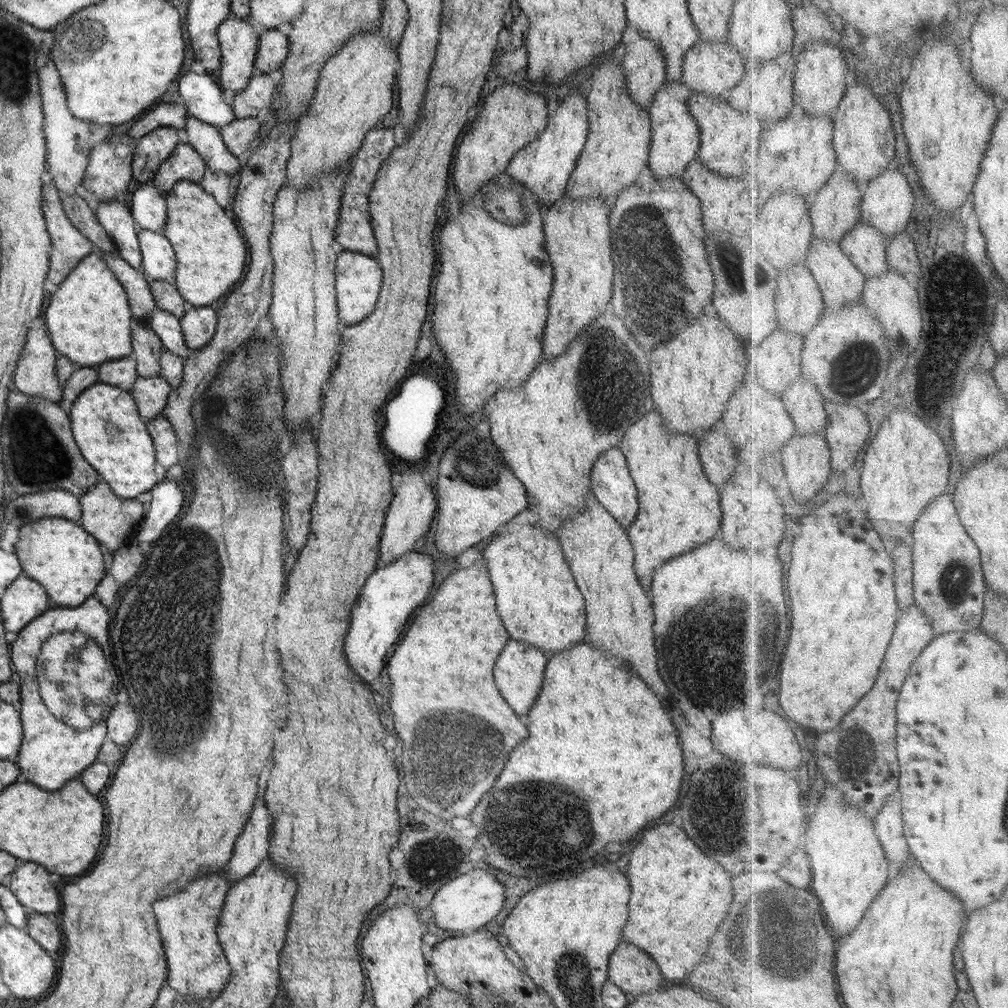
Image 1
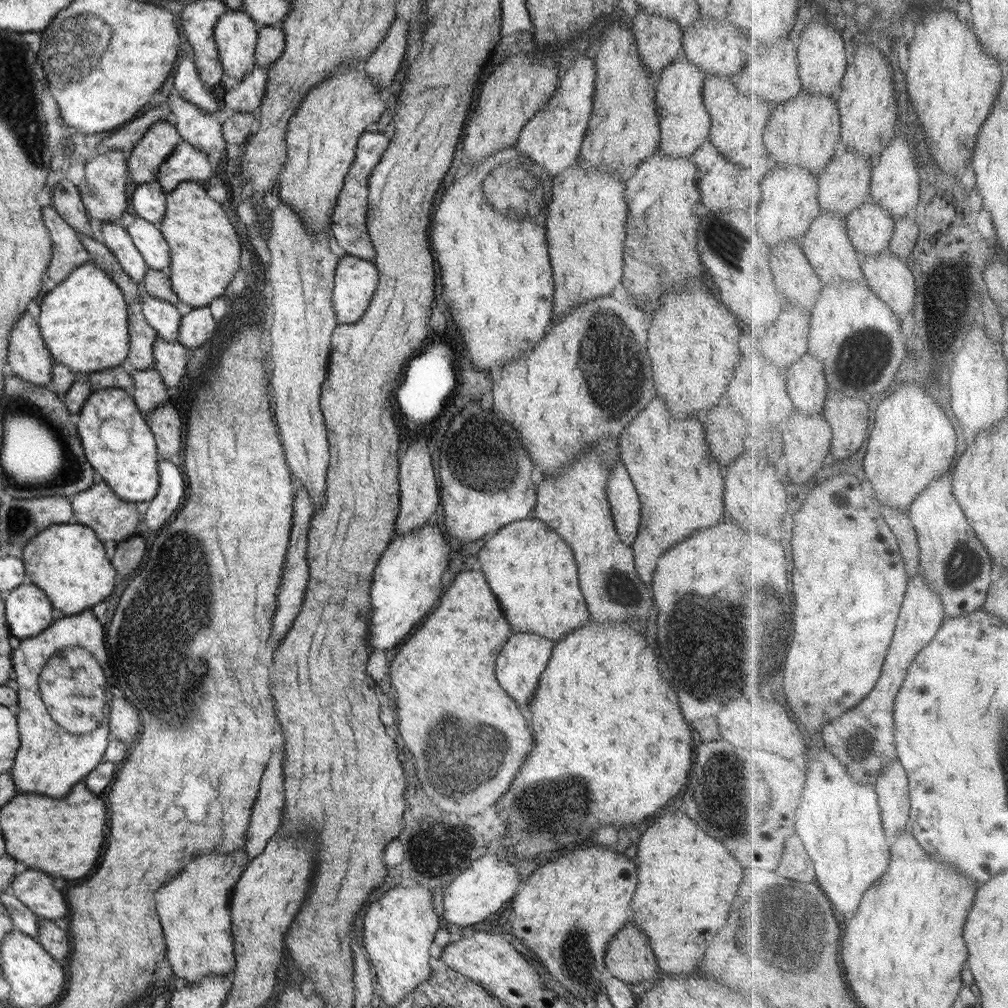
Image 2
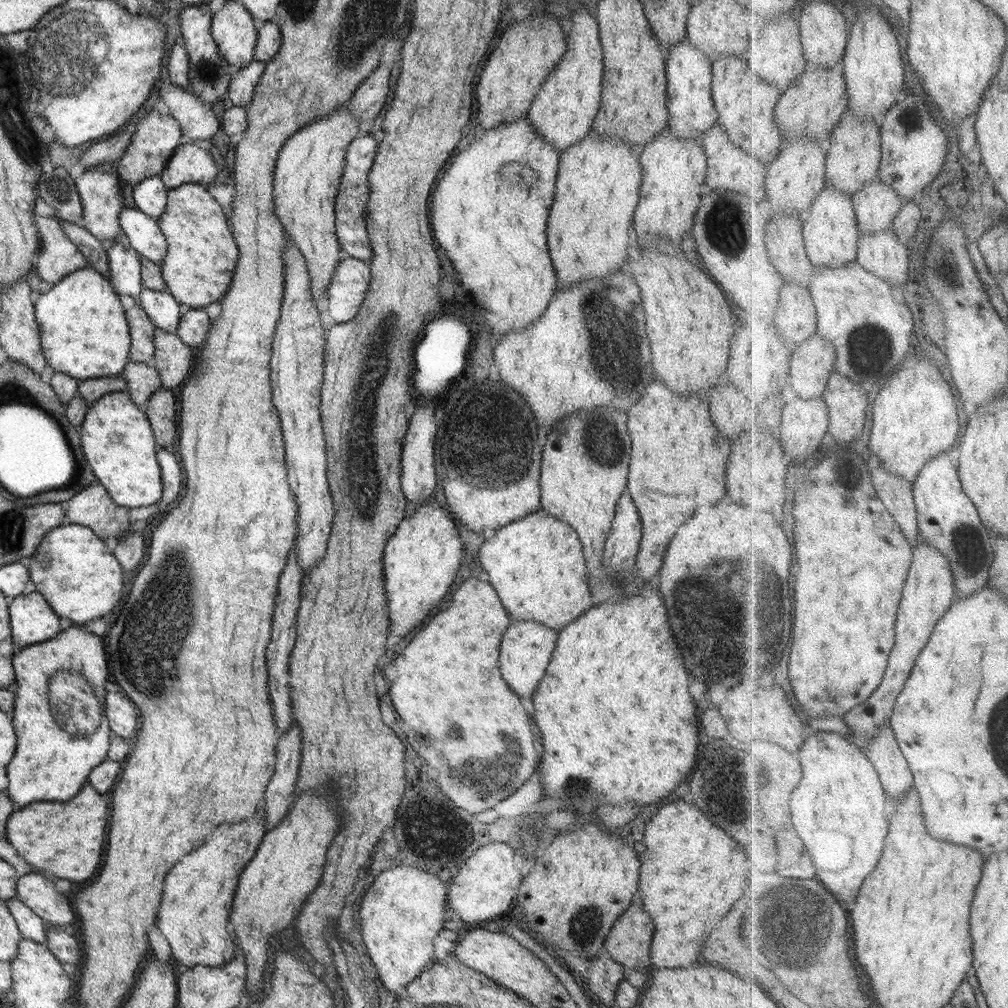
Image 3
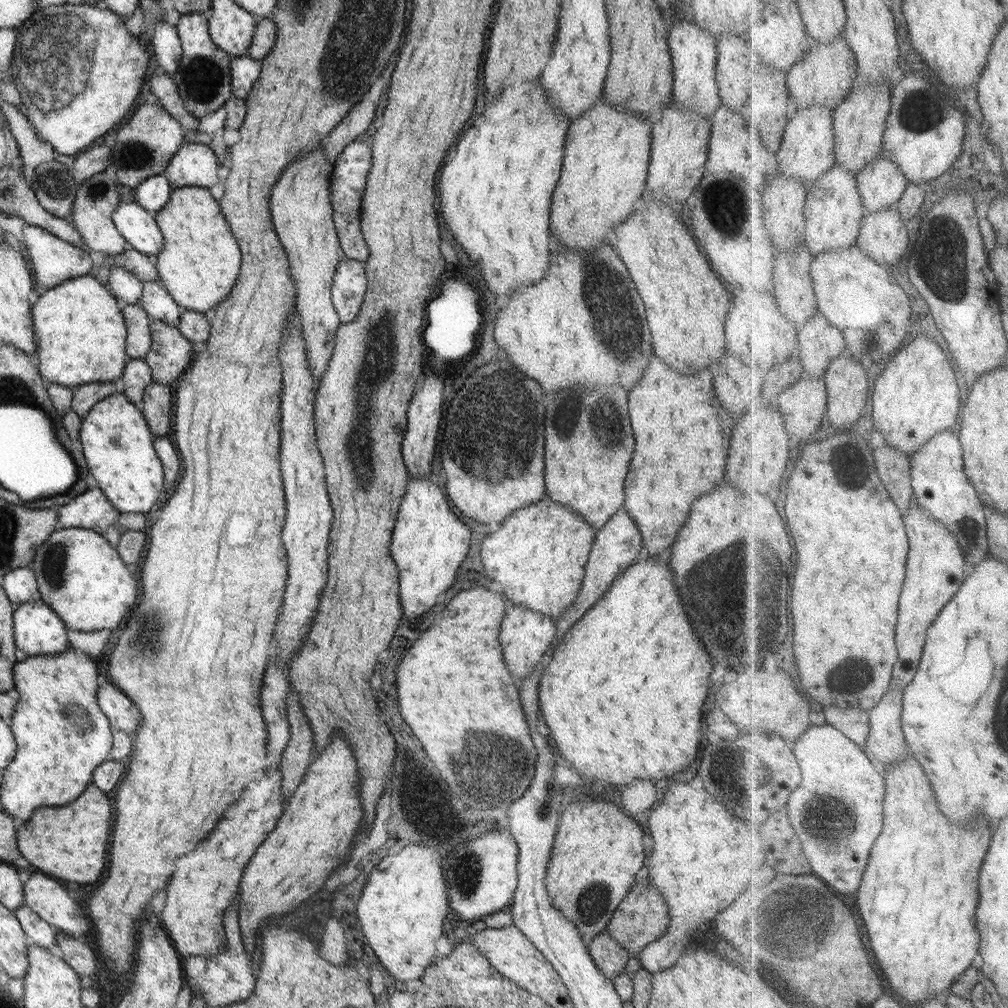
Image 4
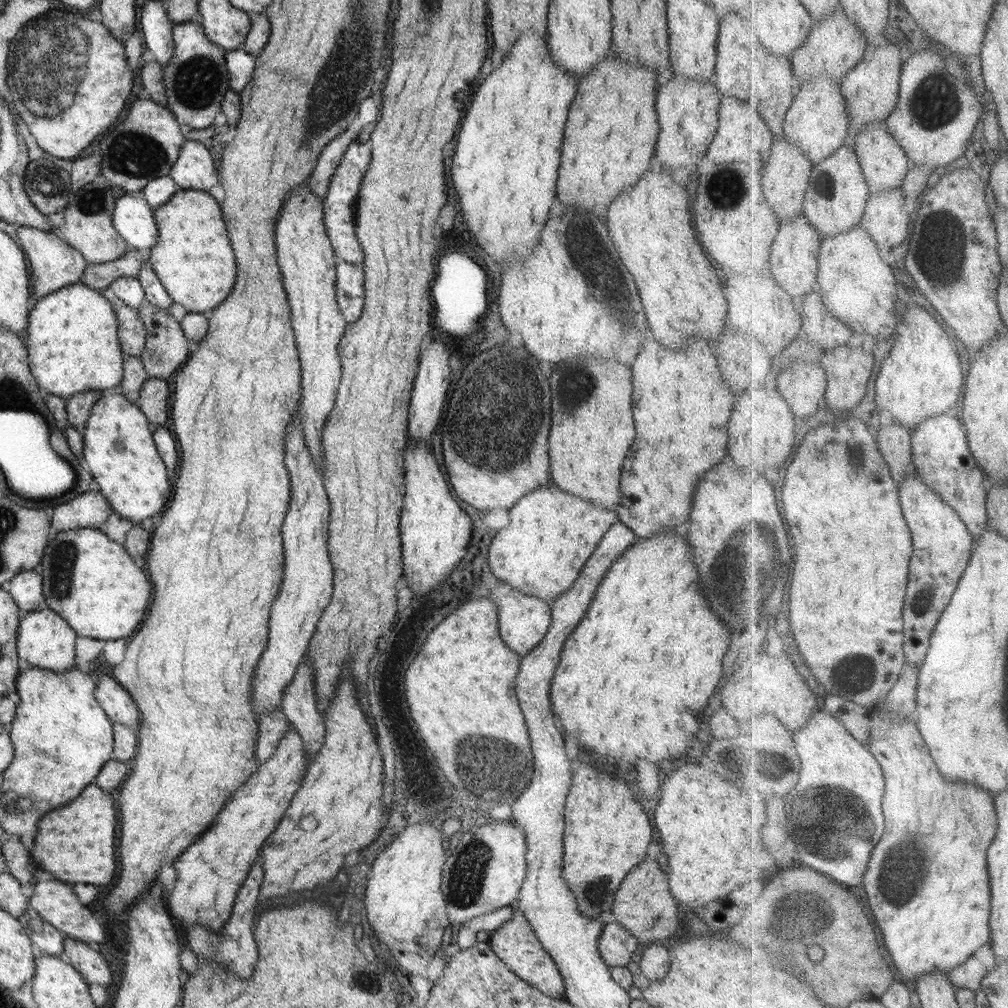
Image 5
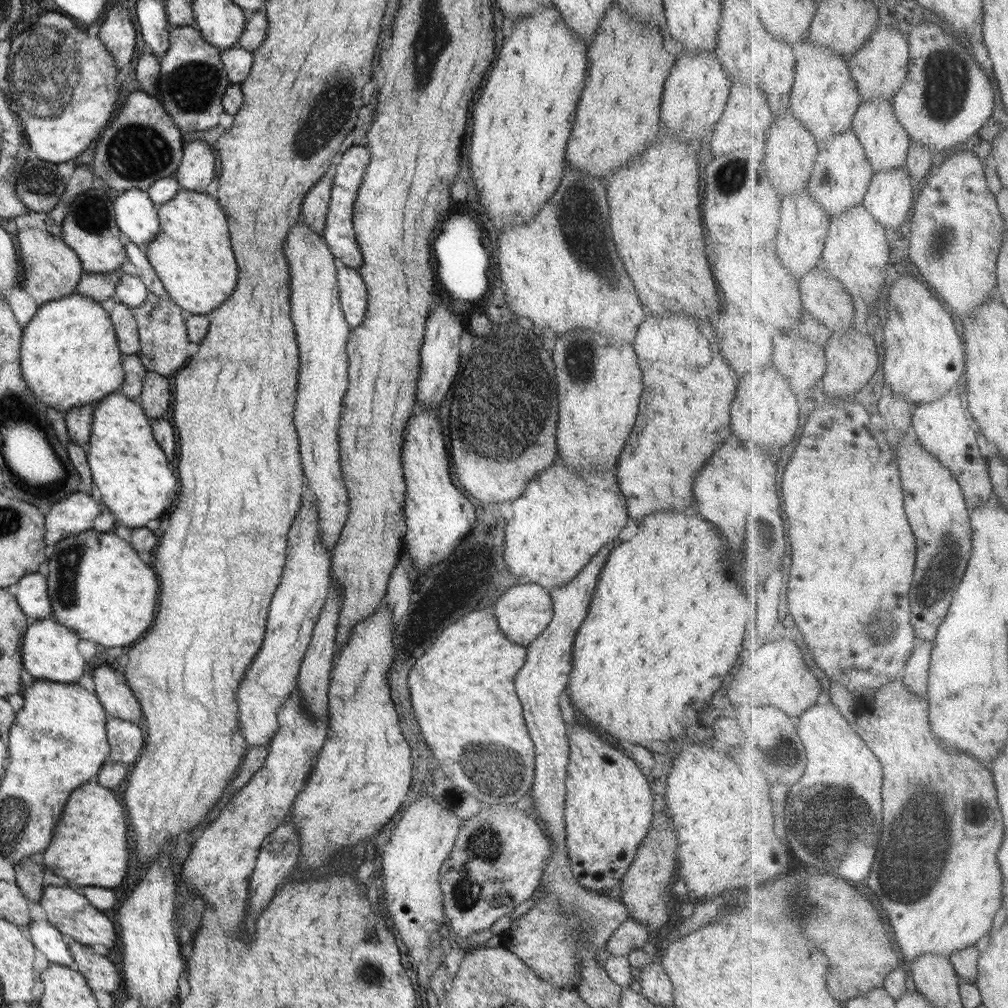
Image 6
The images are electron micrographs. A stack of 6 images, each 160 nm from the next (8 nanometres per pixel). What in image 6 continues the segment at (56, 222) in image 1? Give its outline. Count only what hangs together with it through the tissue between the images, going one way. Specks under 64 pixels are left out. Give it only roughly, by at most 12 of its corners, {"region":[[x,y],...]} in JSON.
{"region":[[18,233],[20,287],[39,306],[76,293],[84,273],[61,236]]}

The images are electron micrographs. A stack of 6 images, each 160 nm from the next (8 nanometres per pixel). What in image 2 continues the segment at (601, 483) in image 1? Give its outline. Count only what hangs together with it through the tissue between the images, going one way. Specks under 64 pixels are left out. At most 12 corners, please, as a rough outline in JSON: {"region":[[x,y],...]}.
{"region":[[620,460],[605,493],[618,536],[631,546],[641,502]]}

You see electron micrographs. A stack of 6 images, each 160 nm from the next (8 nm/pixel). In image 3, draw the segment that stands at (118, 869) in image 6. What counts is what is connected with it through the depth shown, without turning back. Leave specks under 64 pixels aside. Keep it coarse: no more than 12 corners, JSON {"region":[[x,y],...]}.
{"region":[[107,758],[72,800],[10,814],[5,838],[30,866],[74,882],[102,862]]}

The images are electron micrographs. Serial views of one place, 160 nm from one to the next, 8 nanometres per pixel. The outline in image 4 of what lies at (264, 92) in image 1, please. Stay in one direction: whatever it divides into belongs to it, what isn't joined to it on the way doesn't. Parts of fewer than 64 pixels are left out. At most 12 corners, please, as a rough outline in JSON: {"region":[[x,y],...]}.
{"region":[[248,55],[231,57],[231,91],[245,100],[261,73]]}

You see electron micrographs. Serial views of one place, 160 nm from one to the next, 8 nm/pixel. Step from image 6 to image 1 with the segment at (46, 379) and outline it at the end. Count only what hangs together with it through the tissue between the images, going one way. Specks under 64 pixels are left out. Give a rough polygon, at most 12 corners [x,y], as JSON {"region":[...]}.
{"region":[[98,250],[60,283],[43,318],[80,366],[70,402],[98,365],[131,355],[128,297]]}

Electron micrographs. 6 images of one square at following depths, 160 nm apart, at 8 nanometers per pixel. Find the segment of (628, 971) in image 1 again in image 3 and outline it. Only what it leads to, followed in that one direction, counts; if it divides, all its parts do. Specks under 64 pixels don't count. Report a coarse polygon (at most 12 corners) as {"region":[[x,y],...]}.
{"region":[[635,899],[603,946],[624,969],[653,969],[652,919]]}

